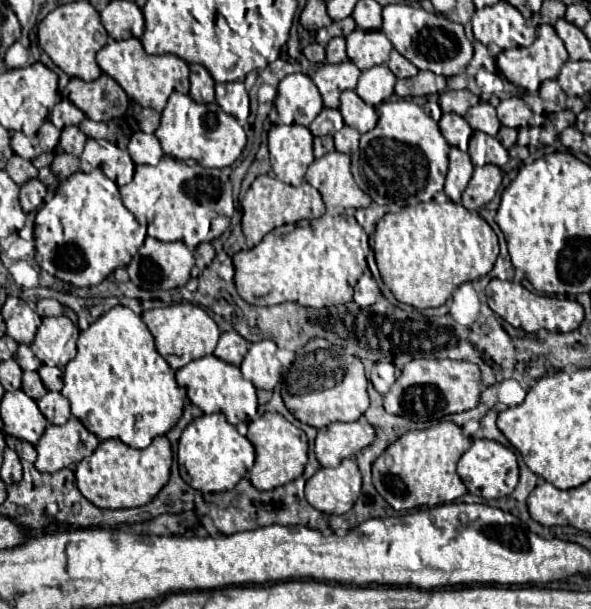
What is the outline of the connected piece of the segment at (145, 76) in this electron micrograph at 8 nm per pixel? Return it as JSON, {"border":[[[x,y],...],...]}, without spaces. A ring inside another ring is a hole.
{"border":[[[129,38],[129,40],[113,40],[99,50],[97,54],[97,64],[99,68],[109,74],[125,92],[127,96],[145,106],[161,112],[167,104],[167,98],[171,92],[183,92],[189,94],[189,66],[175,54],[163,54],[163,56],[149,56],[145,54],[141,40],[139,38]]]}

